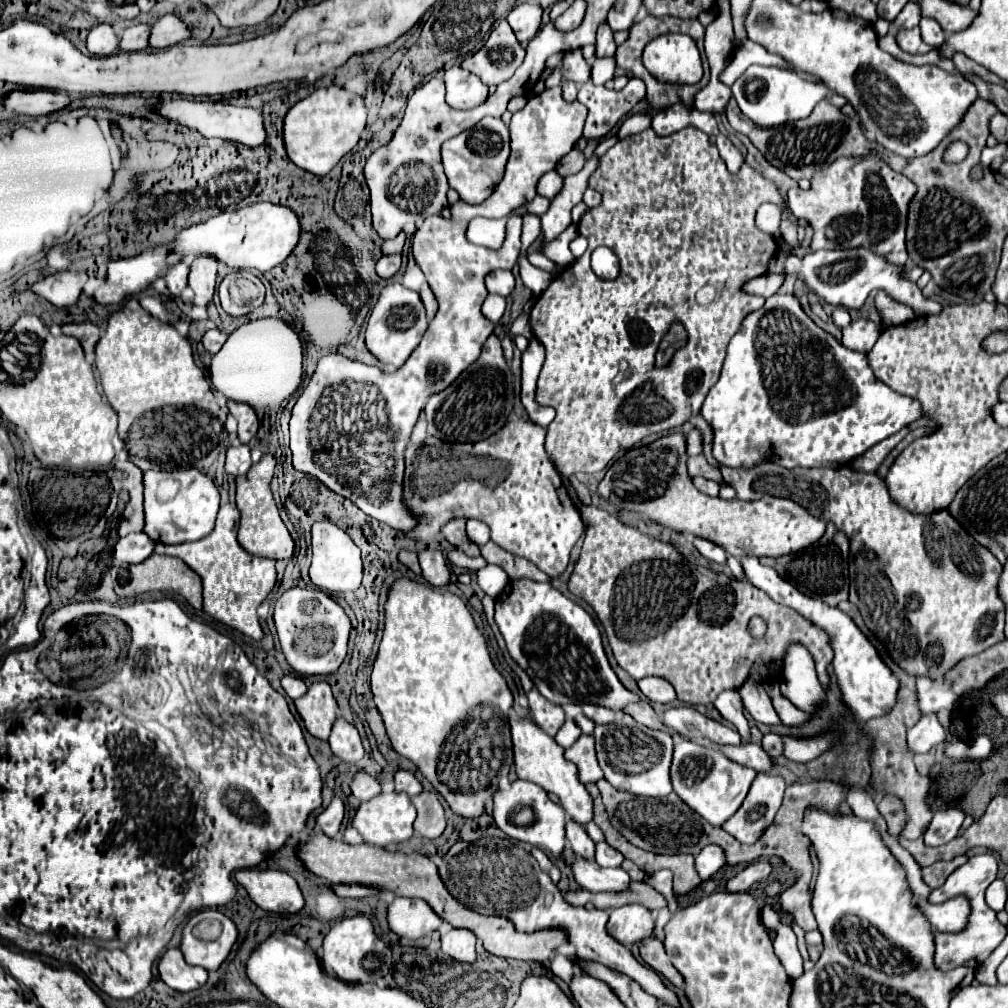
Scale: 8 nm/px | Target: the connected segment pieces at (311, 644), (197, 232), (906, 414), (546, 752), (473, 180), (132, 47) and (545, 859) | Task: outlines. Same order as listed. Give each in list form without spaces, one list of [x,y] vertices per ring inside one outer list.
[[[288,589],[274,605],[274,623],[288,665],[300,675],[330,675],[338,671],[348,651],[350,619],[344,609],[318,589]]]
[[[266,201],[248,205],[238,211],[224,211],[204,223],[184,229],[172,241],[172,251],[178,255],[210,253],[218,261],[224,261],[234,269],[256,269],[264,273],[290,257],[290,253],[298,245],[300,231],[300,219],[292,209]]]
[[[772,295],[766,299],[764,307],[754,311],[752,315],[748,315],[742,325],[740,331],[732,337],[730,345],[728,345],[728,355],[722,367],[722,375],[720,381],[710,389],[704,405],[702,405],[702,415],[704,419],[712,425],[714,429],[714,457],[718,459],[720,465],[728,465],[728,467],[754,467],[760,461],[772,461],[776,465],[782,467],[844,467],[848,465],[852,459],[864,455],[870,447],[874,447],[876,443],[888,439],[890,435],[898,433],[902,427],[912,425],[914,421],[918,421],[924,413],[922,413],[922,405],[912,399],[912,397],[904,397],[896,391],[892,391],[888,385],[884,385],[882,381],[878,381],[868,365],[866,353],[856,353],[852,349],[846,349],[844,345],[840,345],[836,341],[834,335],[830,335],[828,331],[820,329],[802,309],[800,301],[794,295]]]
[[[514,719],[512,723],[512,743],[514,743],[514,765],[518,779],[528,779],[532,783],[538,783],[548,793],[554,793],[560,797],[560,803],[570,819],[574,819],[580,825],[586,825],[592,821],[592,797],[586,791],[586,787],[578,781],[578,769],[574,763],[564,759],[564,747],[560,747],[554,737],[544,733],[532,719]]]
[[[484,117],[472,129],[444,141],[442,145],[442,163],[452,189],[460,193],[460,199],[466,203],[480,203],[492,195],[492,189],[500,183],[504,175],[504,165],[510,157],[510,131],[502,119]]]
[[[134,25],[134,27],[128,27],[120,33],[120,43],[118,43],[118,49],[120,51],[142,51],[148,47],[148,25]]]
[[[532,849],[532,855],[536,857],[540,869],[544,869],[544,873],[548,873],[554,883],[558,883],[560,881],[560,869],[554,865],[554,861],[544,851],[540,851],[540,849]]]

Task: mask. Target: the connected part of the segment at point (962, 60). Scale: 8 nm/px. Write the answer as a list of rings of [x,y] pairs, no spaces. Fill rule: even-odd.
[[[954,55],[954,65],[956,65],[956,69],[960,69],[962,73],[966,73],[966,71],[972,71],[972,73],[976,73],[976,75],[980,75],[980,77],[984,77],[984,81],[990,81],[990,83],[996,83],[996,75],[992,75],[992,73],[988,73],[988,69],[984,69],[982,65],[978,65],[976,61],[972,61],[972,59],[968,59],[968,57],[964,57],[964,55]]]

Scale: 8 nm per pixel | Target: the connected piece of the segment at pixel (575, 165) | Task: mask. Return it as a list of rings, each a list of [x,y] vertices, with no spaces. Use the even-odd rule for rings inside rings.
[[[572,149],[572,151],[558,163],[556,171],[558,171],[562,177],[568,177],[568,175],[572,175],[572,173],[578,173],[578,171],[584,167],[584,163],[586,163],[586,157],[582,155],[582,151]]]

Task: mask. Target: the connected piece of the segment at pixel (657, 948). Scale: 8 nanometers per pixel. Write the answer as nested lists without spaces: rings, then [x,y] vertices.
[[[646,937],[640,941],[640,957],[648,967],[652,967],[662,977],[666,977],[674,987],[684,985],[682,975],[672,967],[672,963],[668,961],[668,957],[664,953],[662,941],[658,941],[656,937]]]

